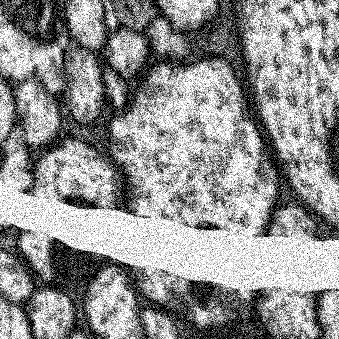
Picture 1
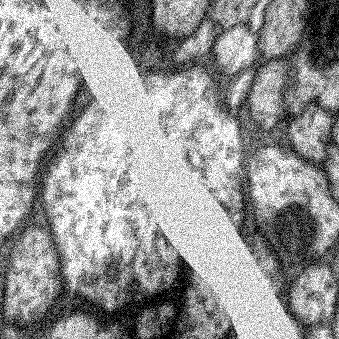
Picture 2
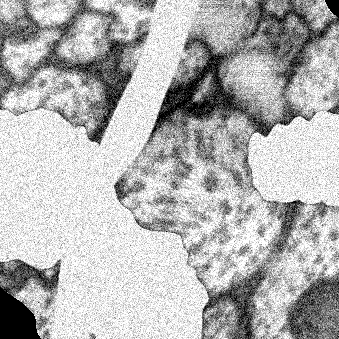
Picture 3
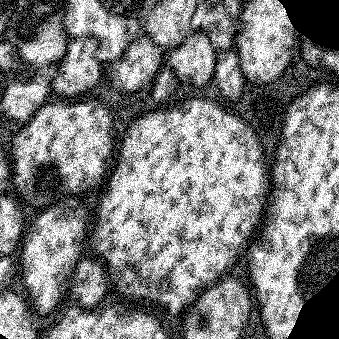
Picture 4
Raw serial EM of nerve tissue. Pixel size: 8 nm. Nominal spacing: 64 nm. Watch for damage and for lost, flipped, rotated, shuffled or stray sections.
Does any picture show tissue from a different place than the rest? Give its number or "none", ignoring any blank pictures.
none

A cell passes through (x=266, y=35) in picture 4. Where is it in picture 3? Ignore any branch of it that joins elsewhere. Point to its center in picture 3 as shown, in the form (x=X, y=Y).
(x=325, y=64)

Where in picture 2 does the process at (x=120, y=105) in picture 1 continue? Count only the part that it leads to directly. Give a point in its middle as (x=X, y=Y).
(x=237, y=90)

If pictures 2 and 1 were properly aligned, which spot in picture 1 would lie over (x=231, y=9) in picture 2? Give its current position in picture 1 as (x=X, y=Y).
(x=136, y=12)

